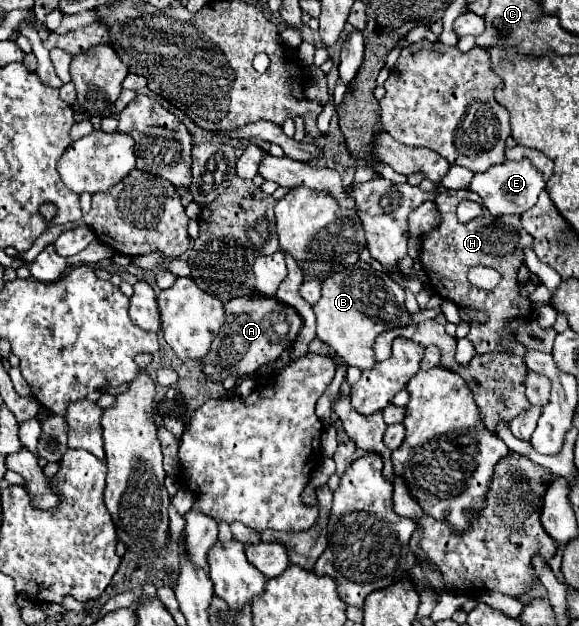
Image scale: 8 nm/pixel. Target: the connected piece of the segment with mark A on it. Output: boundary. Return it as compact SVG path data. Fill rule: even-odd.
M240 297L230 299L224 305L226 323L222 325L220 333L216 335L210 353L202 361L202 371L212 381L224 381L232 371L238 375L250 375L260 365L272 363L280 357L282 351L294 345L298 331L302 327L302 317L298 311L274 297Z

